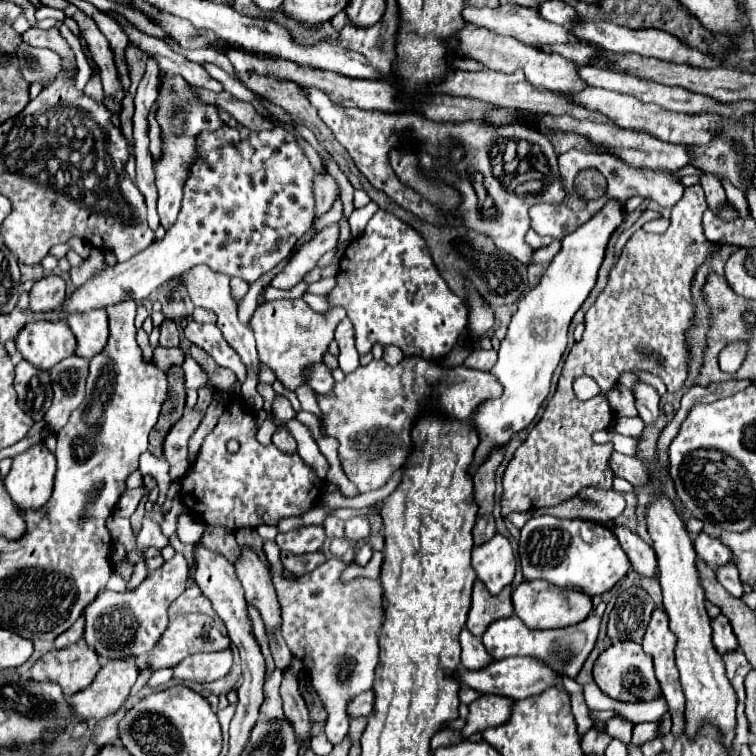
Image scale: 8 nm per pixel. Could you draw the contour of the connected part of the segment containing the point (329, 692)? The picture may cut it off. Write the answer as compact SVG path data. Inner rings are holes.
M265 541L263 551L273 565L271 577L283 613L281 633L291 651L309 651L307 671L329 713L325 721L325 735L335 745L341 743L349 729L345 711L349 701L373 687L375 667L379 663L377 629L383 623L383 617L377 615L377 607L373 607L373 603L381 603L381 581L357 577L349 583L341 583L339 575L345 569L345 563L337 557L325 561L321 567L305 577L299 577L297 581L283 579L283 565L279 561L275 545L275 541Z

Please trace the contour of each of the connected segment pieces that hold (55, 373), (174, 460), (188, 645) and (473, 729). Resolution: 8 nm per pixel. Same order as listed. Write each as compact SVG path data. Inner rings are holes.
M77 355L63 359L51 369L51 383L53 383L55 397L53 397L53 405L45 413L45 423L53 433L61 431L71 411L85 397L87 373L89 373L89 361Z
M185 411L181 421L177 421L169 435L165 437L165 443L163 443L163 451L165 451L165 459L169 461L171 465L171 479L173 481L181 481L185 471L189 469L189 461L187 461L187 443L189 443L189 437L195 433L195 429L199 427L203 419L203 413L201 411Z
M195 563L192 564L189 572L187 589L169 605L169 627L161 635L157 647L153 647L145 667L149 671L165 669L165 667L175 667L181 659L195 655L195 653L211 653L211 651L223 651L229 647L229 635L225 631L225 623L221 623L221 617L213 611L209 599L201 595L201 589L195 585L193 575L195 573Z
M479 695L469 705L469 715L465 727L461 729L463 739L469 739L473 733L481 733L487 727L497 727L509 721L513 699L501 699L499 695Z

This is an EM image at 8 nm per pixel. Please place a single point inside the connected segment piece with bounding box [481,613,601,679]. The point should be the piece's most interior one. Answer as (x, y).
(565, 650)

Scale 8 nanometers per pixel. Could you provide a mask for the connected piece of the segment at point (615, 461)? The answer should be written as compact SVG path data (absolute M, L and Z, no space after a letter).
M613 451L611 459L609 459L609 465L611 465L611 471L613 471L615 477L623 477L633 485L647 483L647 475L649 475L647 465L639 459L635 459L635 457Z

